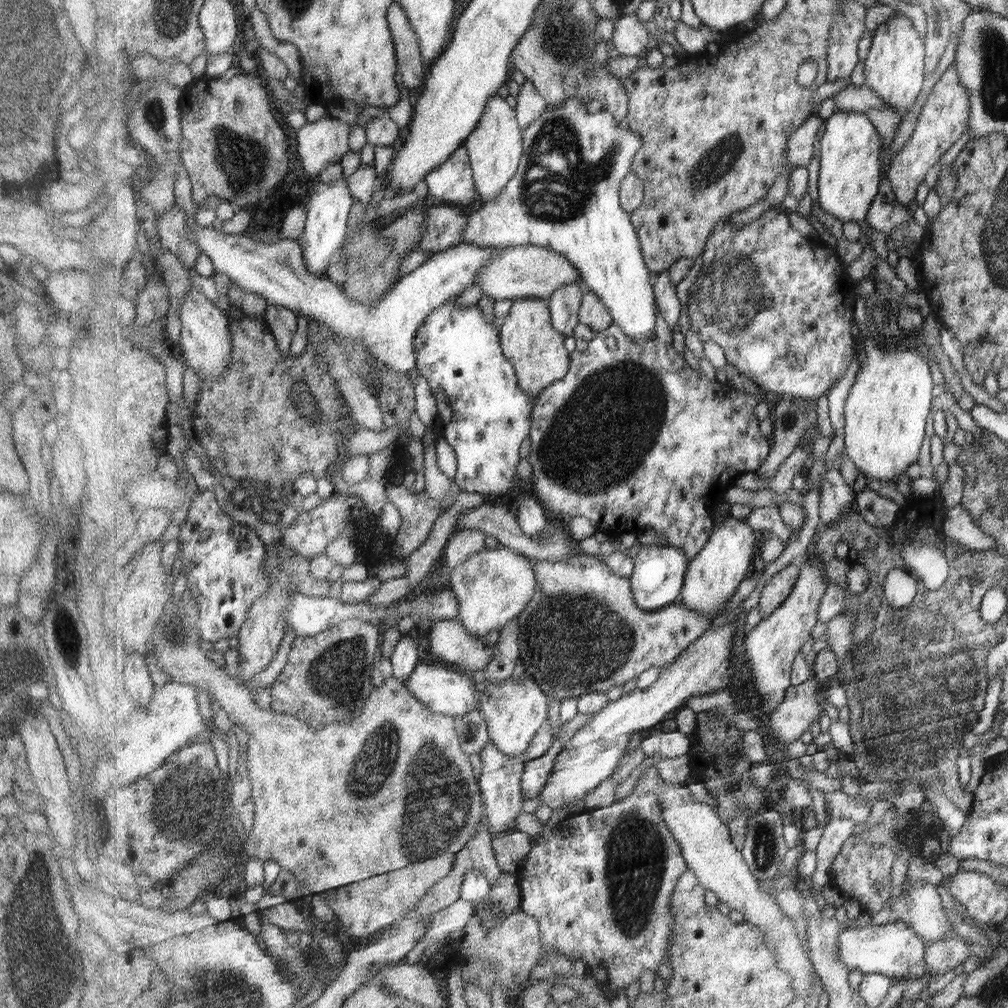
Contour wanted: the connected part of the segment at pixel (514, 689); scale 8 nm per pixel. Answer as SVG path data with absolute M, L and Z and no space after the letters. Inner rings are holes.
M526 674L518 680L509 678L501 682L491 682L491 680L481 682L473 679L473 683L479 689L479 697L481 697L479 711L487 721L490 740L507 756L513 758L522 756L532 745L539 729L547 722L551 708L549 695L537 684L537 680Z

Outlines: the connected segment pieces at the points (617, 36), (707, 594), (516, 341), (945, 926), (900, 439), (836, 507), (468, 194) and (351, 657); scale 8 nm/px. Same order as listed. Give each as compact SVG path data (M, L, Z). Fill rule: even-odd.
M636 14L621 15L612 42L619 56L637 56L641 59L652 48L654 37L647 32L645 22Z
M727 516L723 522L716 524L705 548L689 562L680 602L689 610L697 610L703 617L717 615L721 608L725 608L725 602L735 596L740 584L749 578L755 544L755 528L745 519Z
M540 298L517 299L500 328L501 347L504 356L515 366L520 388L537 398L543 390L568 376L572 356L566 347L566 340L552 325L552 311L549 301Z
M903 882L902 885L908 893L901 893L900 900L891 906L899 920L911 924L927 943L945 938L953 930L953 924L943 908L943 900L937 885L927 882Z
M869 336L863 341L867 346L867 366L859 371L856 382L846 403L846 425L843 450L855 462L860 474L865 477L894 482L898 477L906 475L909 466L918 462L921 448L925 440L925 428L929 414L933 412L933 376L927 359L919 350L882 350Z
M831 469L823 475L819 493L820 523L835 523L849 507L855 507L857 492L845 481L840 470Z
M461 147L445 164L425 176L427 192L446 204L471 206L479 200L467 147Z
M353 618L315 636L297 636L287 666L271 685L271 708L301 718L313 728L359 718L373 692L371 672L381 652L381 632L371 622Z

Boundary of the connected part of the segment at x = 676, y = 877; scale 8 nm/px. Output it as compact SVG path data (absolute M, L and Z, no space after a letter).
M655 765L647 768L637 784L633 788L633 792L622 800L615 802L612 806L603 809L593 809L590 812L580 815L568 816L554 827L544 826L539 838L532 841L532 850L521 870L520 890L522 891L522 903L520 909L529 915L533 915L540 922L540 932L542 934L544 954L540 962L543 962L547 956L551 956L558 951L568 960L579 960L583 958L588 968L587 975L595 978L599 982L599 986L603 988L605 996L609 999L615 998L617 992L621 992L623 988L629 988L633 982L637 982L645 970L651 970L654 973L659 972L659 966L663 962L667 962L670 958L671 934L675 928L675 915L673 915L673 896L676 887L679 885L680 879L686 874L688 863L682 854L680 843L673 837L672 831L666 826L664 820L664 808L659 803L659 793L655 792L655 784L663 784L666 782L659 769Z

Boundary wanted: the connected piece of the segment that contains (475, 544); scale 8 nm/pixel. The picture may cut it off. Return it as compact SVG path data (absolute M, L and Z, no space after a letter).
M461 529L449 538L444 550L444 562L450 572L469 560L473 554L488 548L485 543L487 535L479 529Z

